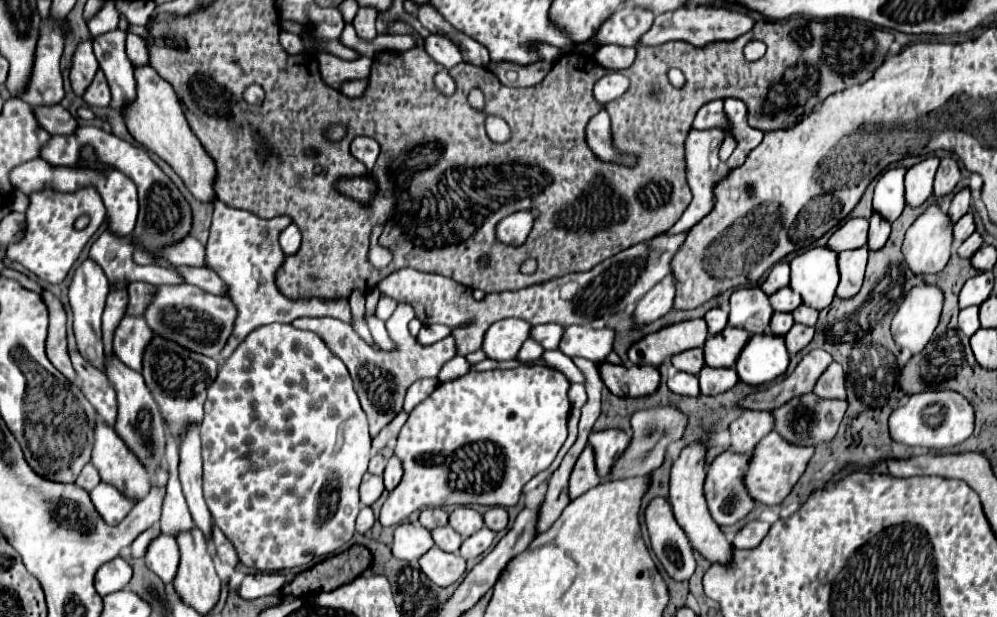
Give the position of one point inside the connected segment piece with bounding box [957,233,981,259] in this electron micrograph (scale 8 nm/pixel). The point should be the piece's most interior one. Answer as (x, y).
(971, 244)

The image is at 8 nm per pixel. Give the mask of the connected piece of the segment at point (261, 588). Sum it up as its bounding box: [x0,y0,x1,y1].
[239,573,289,599]

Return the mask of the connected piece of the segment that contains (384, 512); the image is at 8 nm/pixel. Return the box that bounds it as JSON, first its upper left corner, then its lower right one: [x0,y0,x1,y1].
[381,365,571,525]

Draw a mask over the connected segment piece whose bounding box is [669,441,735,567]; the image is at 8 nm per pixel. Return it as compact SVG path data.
M693 441L687 447L683 447L681 455L671 467L671 489L669 489L671 507L677 523L681 525L687 539L691 541L691 547L699 551L709 563L719 563L727 567L731 565L731 555L735 549L709 515L705 495L703 495L703 481L705 481L705 447L699 441Z

